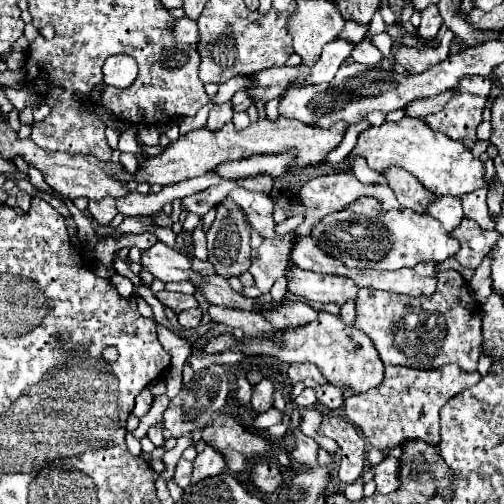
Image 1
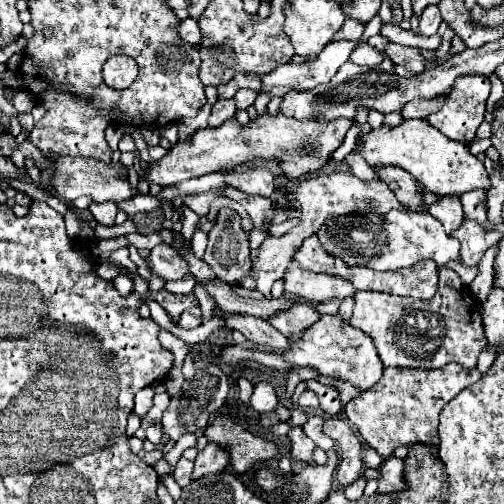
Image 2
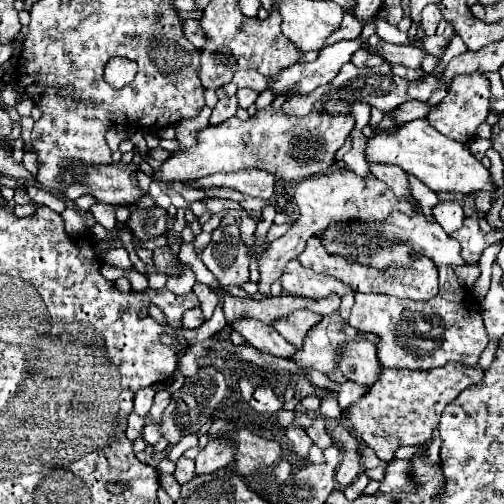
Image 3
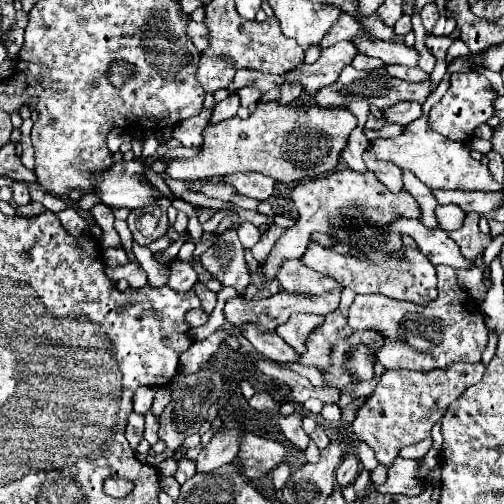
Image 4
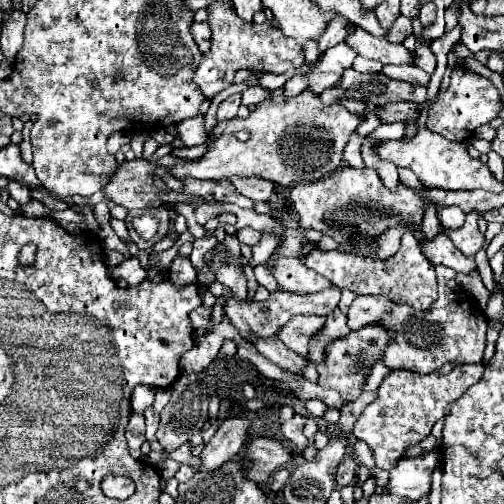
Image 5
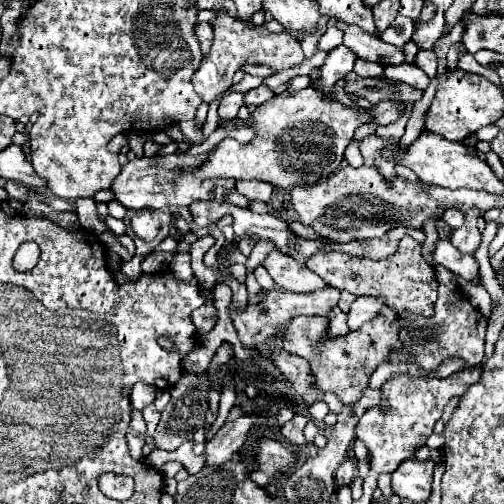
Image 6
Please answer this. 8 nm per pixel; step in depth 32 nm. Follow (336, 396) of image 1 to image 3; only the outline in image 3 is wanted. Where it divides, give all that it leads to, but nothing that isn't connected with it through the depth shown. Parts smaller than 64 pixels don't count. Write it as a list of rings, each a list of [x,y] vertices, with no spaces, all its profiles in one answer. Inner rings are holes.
[[[331,395],[321,401],[320,413],[325,416],[325,418],[339,420],[342,412],[343,410],[340,408],[337,399],[334,396]]]

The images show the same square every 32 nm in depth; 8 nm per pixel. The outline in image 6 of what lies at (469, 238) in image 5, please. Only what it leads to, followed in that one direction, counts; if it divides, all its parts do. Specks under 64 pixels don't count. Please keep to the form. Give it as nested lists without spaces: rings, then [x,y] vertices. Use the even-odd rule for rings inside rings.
[[[474,206],[470,212],[466,212],[464,224],[458,230],[454,230],[454,234],[450,238],[452,244],[464,254],[474,254],[480,244],[480,230],[476,226],[478,216],[480,216],[480,210]]]

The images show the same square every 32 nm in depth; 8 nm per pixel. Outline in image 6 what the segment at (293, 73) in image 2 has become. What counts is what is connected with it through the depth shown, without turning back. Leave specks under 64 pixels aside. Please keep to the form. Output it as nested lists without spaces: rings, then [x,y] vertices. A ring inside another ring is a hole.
[[[338,46],[332,52],[328,52],[326,64],[320,68],[320,72],[322,72],[320,86],[332,88],[338,80],[342,80],[346,74],[350,74],[354,70],[354,62],[356,62],[356,54],[352,50],[348,50],[346,46]]]

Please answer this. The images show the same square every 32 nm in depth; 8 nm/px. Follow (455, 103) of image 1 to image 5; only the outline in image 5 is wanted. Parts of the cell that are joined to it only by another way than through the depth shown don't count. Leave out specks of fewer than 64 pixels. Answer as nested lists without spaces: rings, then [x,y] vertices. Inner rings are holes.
[[[452,70],[450,74],[450,84],[444,92],[438,92],[436,100],[432,102],[430,110],[428,110],[428,120],[426,126],[436,132],[442,134],[448,140],[456,140],[456,142],[464,142],[468,140],[474,130],[482,124],[490,124],[494,118],[498,118],[502,110],[502,98],[500,92],[496,90],[496,86],[486,80],[480,74],[472,74],[466,70]]]

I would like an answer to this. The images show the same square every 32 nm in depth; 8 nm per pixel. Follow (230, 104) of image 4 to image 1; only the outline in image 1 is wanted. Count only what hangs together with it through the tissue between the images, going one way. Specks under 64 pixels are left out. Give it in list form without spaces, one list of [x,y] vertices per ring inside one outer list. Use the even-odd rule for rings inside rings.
[[[224,102],[224,104],[214,104],[214,108],[210,110],[210,116],[208,116],[208,130],[216,130],[216,128],[222,128],[226,122],[232,120],[232,102]]]

